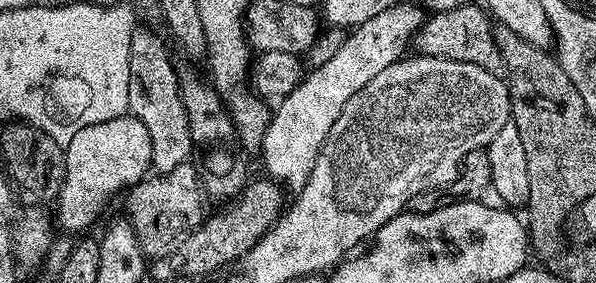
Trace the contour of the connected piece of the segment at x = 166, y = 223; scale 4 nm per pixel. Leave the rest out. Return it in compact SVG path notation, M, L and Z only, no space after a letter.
M190 163L140 181L125 197L126 219L133 226L143 254L148 258L168 256L205 219L205 196L201 191L198 171Z

